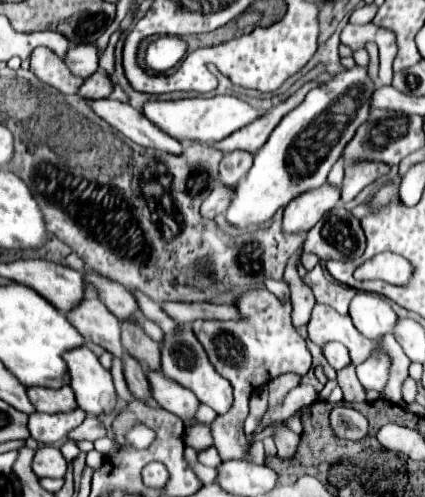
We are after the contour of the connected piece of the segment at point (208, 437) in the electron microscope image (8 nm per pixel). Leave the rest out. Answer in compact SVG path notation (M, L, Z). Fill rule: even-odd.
M194 424L194 426L186 428L184 442L186 442L186 446L194 448L196 452L212 448L214 446L214 438L212 438L210 426L208 424Z

